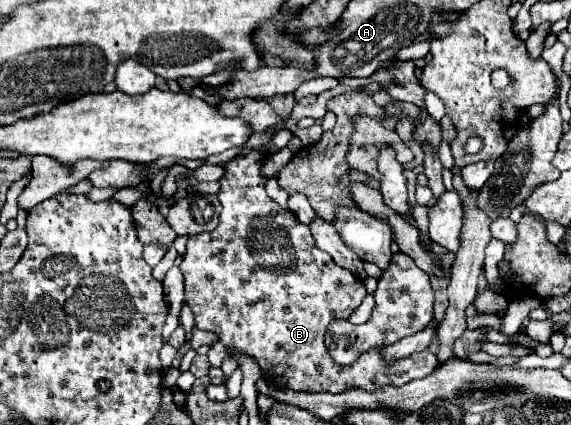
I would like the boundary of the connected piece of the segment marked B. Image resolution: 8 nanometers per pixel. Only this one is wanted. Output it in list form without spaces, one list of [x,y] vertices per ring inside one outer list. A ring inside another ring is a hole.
[[[250,151],[248,155],[238,155],[232,161],[222,163],[224,175],[218,181],[218,199],[222,203],[220,223],[214,231],[198,233],[188,239],[180,271],[186,285],[186,303],[194,311],[196,327],[214,331],[228,349],[254,357],[262,369],[262,375],[266,379],[272,379],[274,385],[290,387],[296,391],[342,393],[350,389],[362,389],[372,393],[388,385],[402,387],[408,381],[430,375],[436,369],[438,361],[428,351],[416,352],[394,363],[386,363],[380,357],[378,349],[368,351],[348,367],[336,365],[332,361],[324,345],[326,323],[330,323],[332,319],[348,319],[352,311],[362,303],[366,291],[356,275],[352,275],[344,267],[338,267],[330,255],[316,247],[308,227],[300,223],[290,209],[280,207],[266,195],[266,177],[262,175],[266,159],[268,157],[264,153]]]

